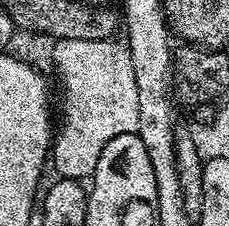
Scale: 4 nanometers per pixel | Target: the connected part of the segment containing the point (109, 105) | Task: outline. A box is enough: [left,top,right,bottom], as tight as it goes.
[50,39,140,179]

